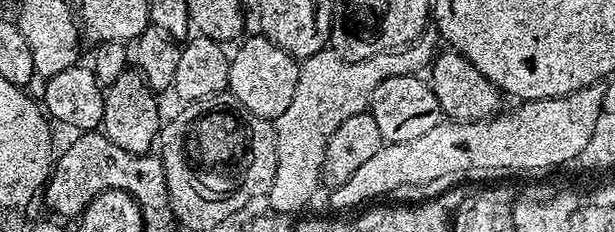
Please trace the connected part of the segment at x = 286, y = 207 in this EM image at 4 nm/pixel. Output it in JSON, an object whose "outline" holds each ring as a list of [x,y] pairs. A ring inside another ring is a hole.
{"outline":[[[432,22],[414,44],[374,55],[362,62],[346,62],[331,48],[305,57],[294,98],[286,113],[274,122],[279,142],[279,168],[268,195],[273,211],[293,216],[311,204],[322,188],[325,152],[336,129],[348,118],[367,111],[375,90],[388,78],[421,75],[422,70],[427,71],[437,55],[441,40],[440,31]]]}

